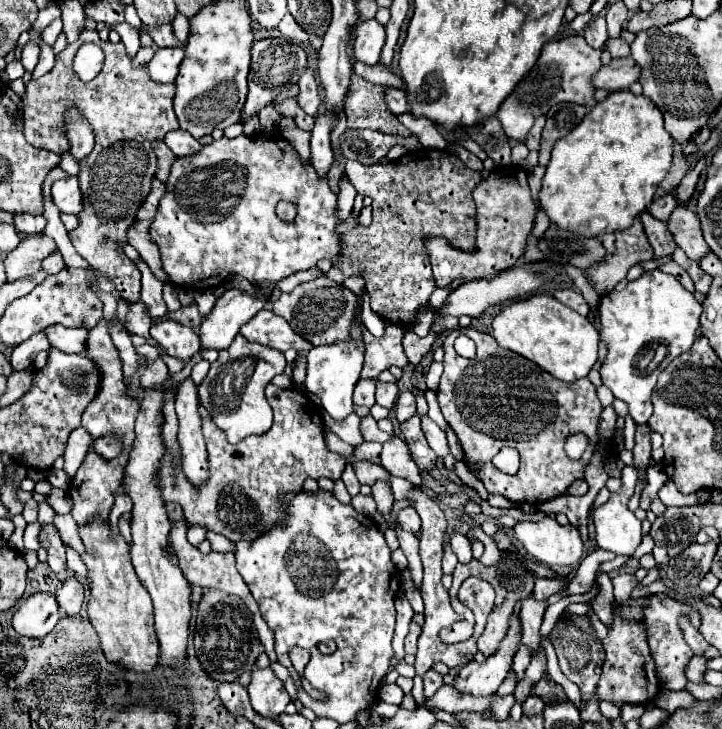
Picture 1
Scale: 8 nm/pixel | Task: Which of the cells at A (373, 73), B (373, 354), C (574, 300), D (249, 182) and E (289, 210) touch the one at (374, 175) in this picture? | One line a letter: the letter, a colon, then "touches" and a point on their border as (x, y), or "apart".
A: apart
B: touches (397, 325)
C: apart
D: touches (340, 250)
E: apart

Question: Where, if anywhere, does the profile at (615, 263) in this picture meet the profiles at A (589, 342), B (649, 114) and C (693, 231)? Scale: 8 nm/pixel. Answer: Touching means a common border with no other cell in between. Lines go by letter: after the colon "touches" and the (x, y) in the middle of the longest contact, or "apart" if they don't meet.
A: apart
B: touches (631, 224)
C: apart

